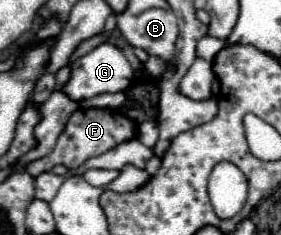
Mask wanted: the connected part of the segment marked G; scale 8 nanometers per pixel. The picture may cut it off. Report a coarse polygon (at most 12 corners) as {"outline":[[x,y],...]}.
{"outline":[[102,43],[72,63],[64,91],[82,101],[126,91],[134,71]]}

